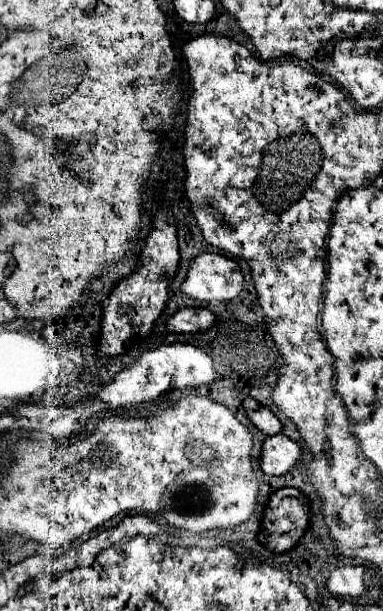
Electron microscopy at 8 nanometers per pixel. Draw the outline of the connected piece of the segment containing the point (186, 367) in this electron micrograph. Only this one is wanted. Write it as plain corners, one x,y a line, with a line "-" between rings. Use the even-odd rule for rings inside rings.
170,344
170,346
158,346
154,350
144,352
134,362
134,366
122,370
114,378
114,382
106,384
104,390
98,394
98,398
106,402
110,410
120,410
120,408
128,410
130,406
154,404
162,394
168,394
172,390
210,386
216,380
218,380
218,372
214,368
212,358
206,354
206,350
192,344

